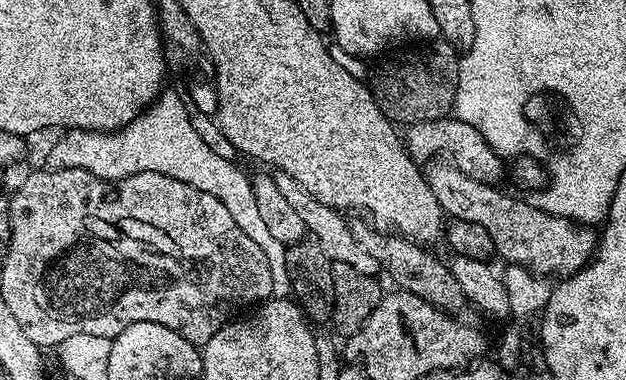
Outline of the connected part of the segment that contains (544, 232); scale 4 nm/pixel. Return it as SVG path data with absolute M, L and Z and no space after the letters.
M456 165L437 166L428 171L427 177L435 200L439 200L442 211L449 218L471 220L480 224L491 236L494 251L502 254L506 263L523 266L526 270L542 276L568 276L577 274L591 261L599 241L588 225L572 222L570 218L560 218L543 212L535 204L529 206L497 190L496 185L480 182L462 174Z

